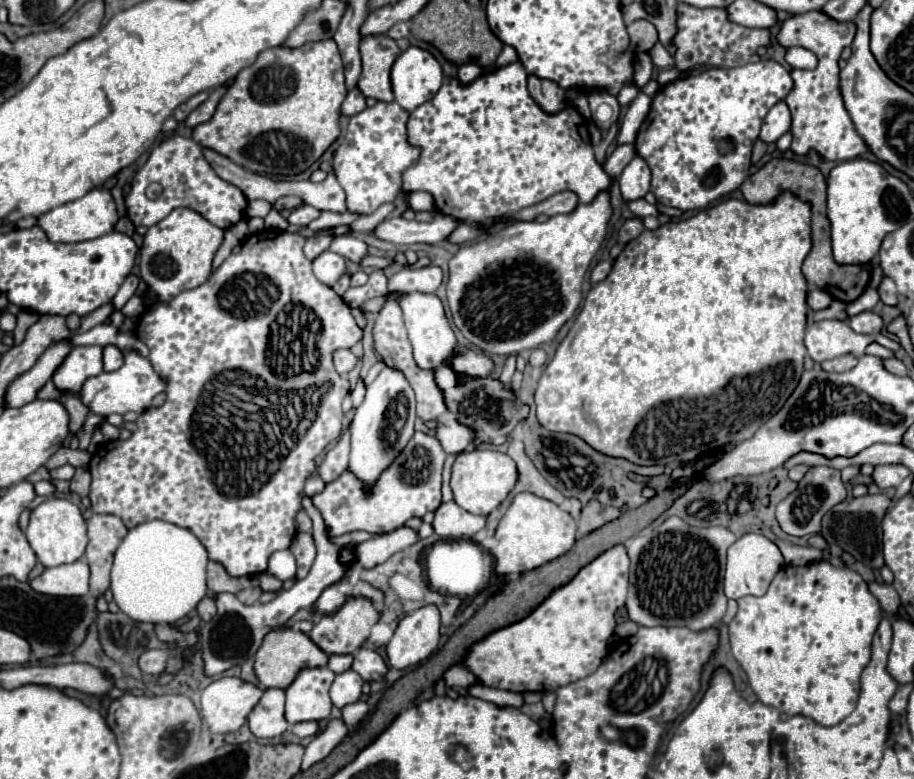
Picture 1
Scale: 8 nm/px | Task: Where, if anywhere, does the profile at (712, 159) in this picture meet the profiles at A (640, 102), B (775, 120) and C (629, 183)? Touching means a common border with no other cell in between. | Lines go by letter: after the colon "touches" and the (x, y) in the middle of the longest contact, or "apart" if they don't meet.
A: touches (644, 120)
B: touches (766, 114)
C: touches (648, 167)

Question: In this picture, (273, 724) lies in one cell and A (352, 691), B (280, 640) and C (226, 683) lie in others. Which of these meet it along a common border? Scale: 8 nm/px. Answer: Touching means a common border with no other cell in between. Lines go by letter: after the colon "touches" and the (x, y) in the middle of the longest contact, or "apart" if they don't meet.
A: apart
B: touches (274, 688)
C: touches (257, 701)

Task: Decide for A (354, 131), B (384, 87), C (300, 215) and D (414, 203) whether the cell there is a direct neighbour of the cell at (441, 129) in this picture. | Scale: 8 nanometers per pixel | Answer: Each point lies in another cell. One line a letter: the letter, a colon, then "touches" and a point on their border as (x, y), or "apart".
A: touches (410, 145)
B: apart
C: apart
D: touches (424, 191)

